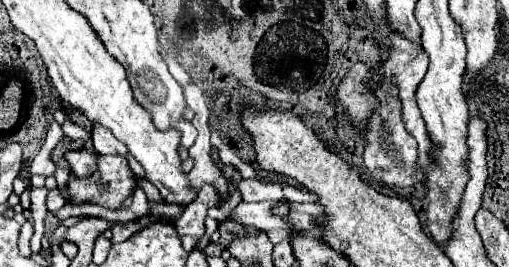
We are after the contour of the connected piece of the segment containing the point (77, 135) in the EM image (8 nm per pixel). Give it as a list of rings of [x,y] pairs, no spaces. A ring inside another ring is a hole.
[[[64,121],[62,129],[64,129],[64,135],[66,135],[66,137],[70,137],[72,141],[74,141],[74,139],[82,139],[82,141],[90,139],[90,133],[88,133],[84,127],[80,127],[80,125],[74,125],[72,121]]]

